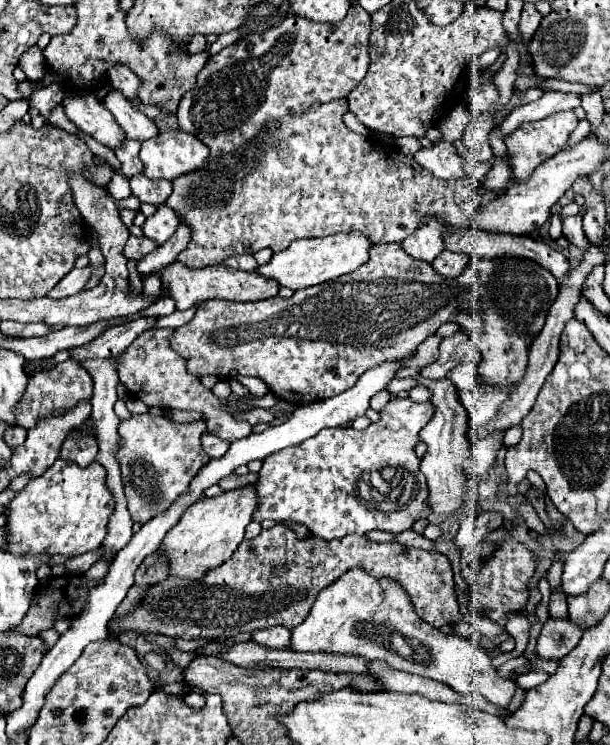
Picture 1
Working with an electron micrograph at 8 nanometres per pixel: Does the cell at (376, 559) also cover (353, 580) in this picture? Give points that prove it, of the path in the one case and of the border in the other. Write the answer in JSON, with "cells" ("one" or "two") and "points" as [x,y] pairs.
{"cells":"two","points":[[334,584],[335,580],[338,580],[345,572],[349,572],[353,568],[362,568],[367,574],[374,576],[377,580],[385,578]]}

